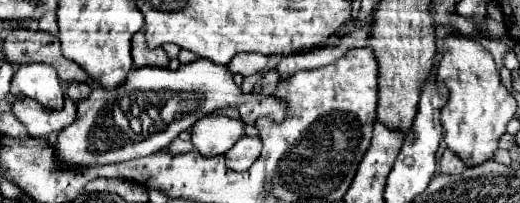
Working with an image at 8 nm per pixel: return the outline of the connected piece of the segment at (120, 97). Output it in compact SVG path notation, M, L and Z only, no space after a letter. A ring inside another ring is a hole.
M196 59L188 65L180 65L176 71L160 67L134 69L120 87L112 91L94 89L88 99L78 103L78 117L68 125L68 129L58 133L54 155L58 163L70 169L130 161L134 157L166 149L178 133L188 131L200 117L226 107L236 107L240 119L250 125L258 121L258 117L270 117L274 123L282 123L286 119L286 105L282 105L280 97L242 93L242 89L232 81L228 67L208 59Z

